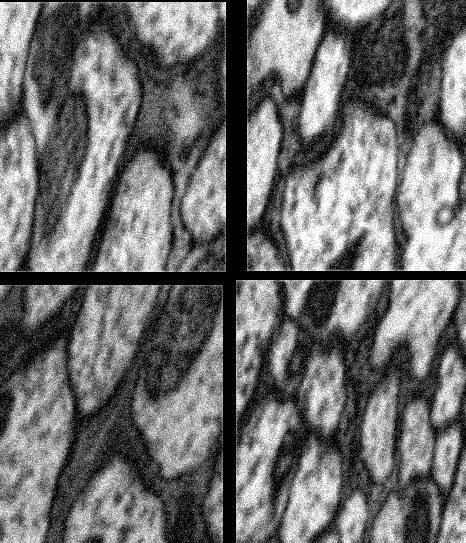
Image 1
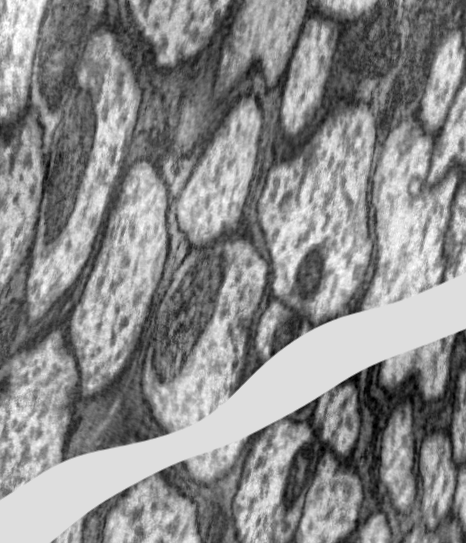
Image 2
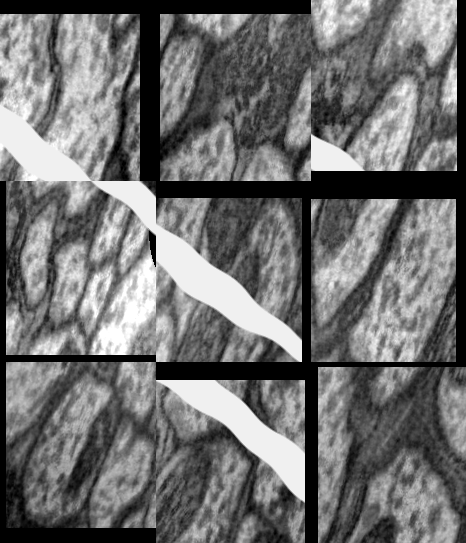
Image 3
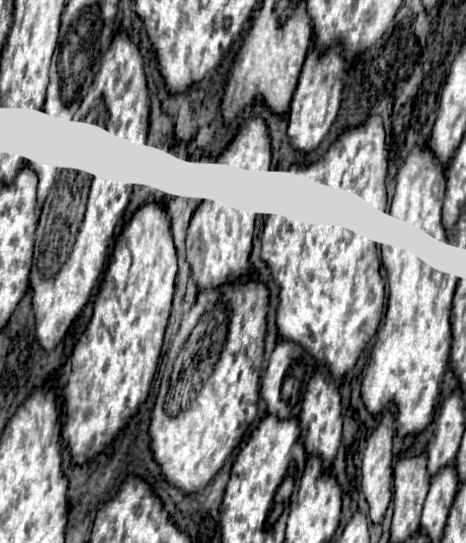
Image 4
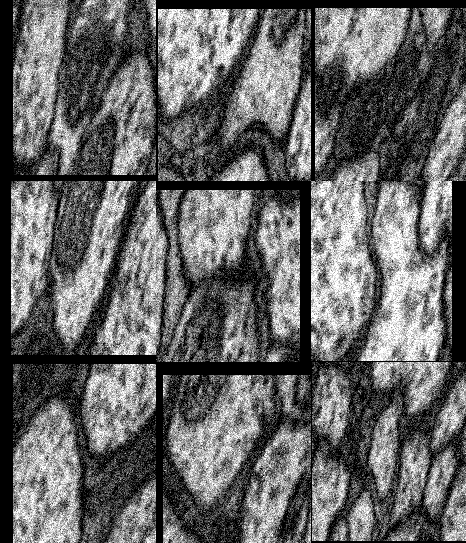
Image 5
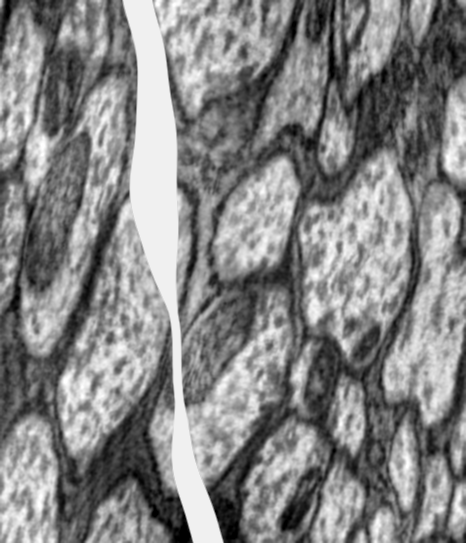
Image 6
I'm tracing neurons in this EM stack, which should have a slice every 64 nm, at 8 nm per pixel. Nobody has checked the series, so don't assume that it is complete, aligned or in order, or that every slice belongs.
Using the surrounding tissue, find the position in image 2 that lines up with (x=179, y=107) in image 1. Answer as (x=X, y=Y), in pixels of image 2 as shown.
(x=175, y=104)

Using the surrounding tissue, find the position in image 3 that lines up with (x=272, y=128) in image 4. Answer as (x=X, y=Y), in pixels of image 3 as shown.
(x=424, y=95)

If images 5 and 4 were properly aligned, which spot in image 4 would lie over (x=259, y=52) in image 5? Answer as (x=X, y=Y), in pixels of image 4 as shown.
(x=263, y=38)

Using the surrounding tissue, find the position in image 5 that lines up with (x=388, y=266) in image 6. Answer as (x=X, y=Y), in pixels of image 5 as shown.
(x=353, y=271)

